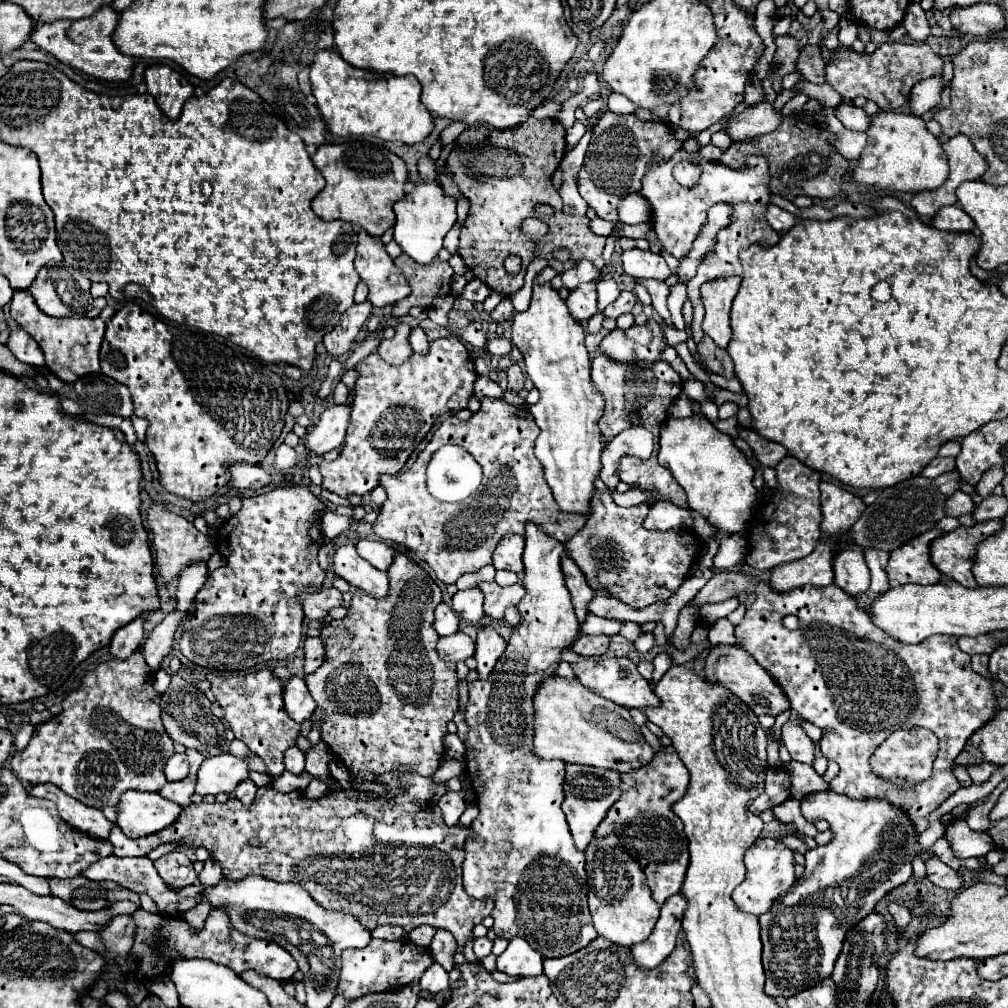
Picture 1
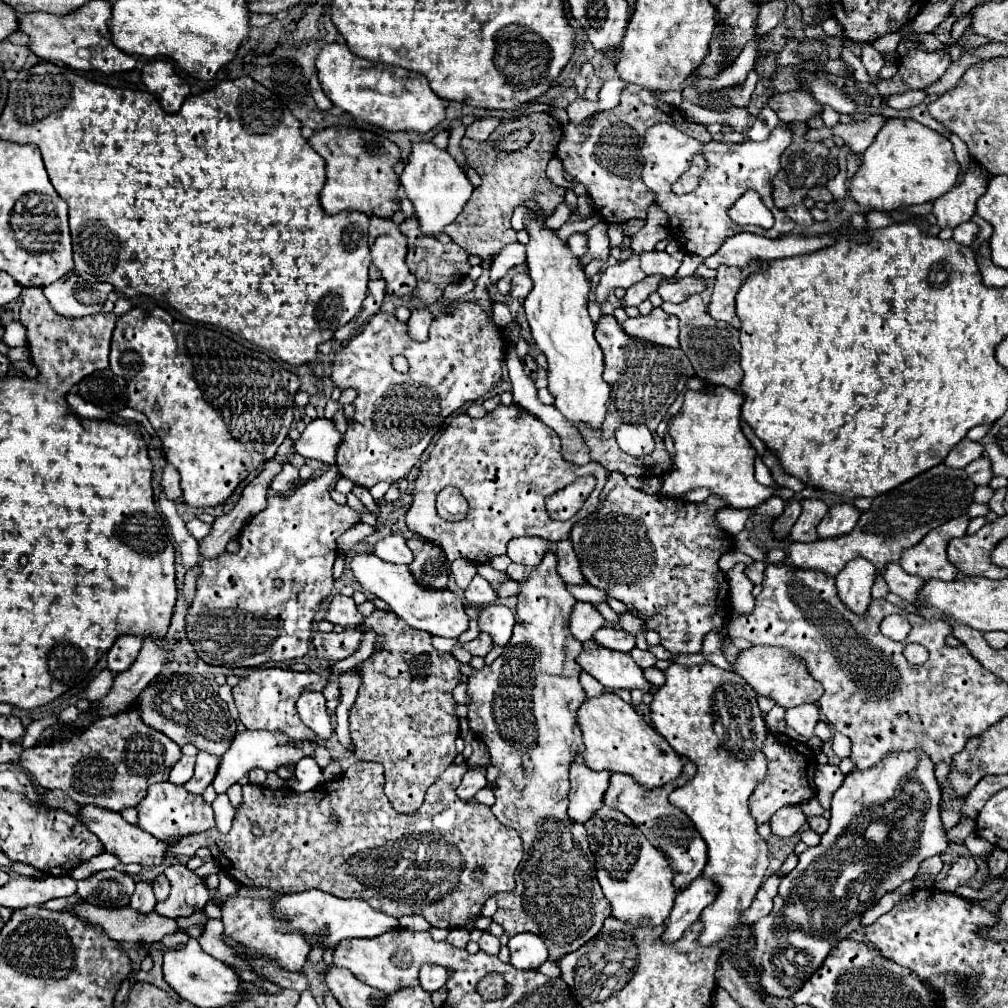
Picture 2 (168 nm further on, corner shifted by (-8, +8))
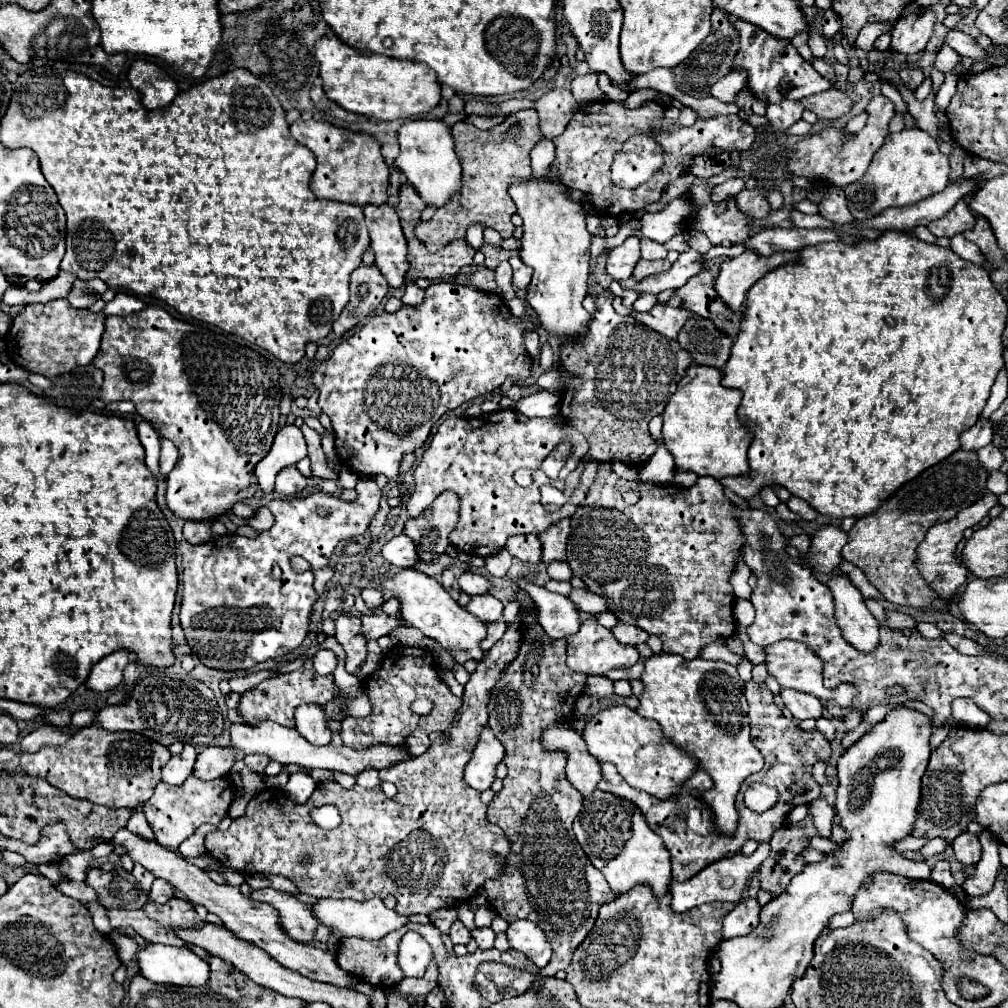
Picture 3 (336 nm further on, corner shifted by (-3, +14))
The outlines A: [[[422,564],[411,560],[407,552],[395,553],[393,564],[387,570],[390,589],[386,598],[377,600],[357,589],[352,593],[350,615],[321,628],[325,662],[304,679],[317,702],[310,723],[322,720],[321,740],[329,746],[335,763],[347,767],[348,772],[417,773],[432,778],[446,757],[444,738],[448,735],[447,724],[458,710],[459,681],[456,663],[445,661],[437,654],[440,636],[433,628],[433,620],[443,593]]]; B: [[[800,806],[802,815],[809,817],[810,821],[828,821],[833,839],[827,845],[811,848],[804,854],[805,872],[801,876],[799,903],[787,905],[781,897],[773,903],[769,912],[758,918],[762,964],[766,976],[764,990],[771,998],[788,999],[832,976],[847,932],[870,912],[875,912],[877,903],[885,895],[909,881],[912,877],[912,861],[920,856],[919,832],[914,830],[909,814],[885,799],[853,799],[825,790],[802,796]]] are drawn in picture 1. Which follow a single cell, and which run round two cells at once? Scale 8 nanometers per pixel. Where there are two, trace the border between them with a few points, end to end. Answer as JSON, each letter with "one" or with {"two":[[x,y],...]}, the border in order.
{"A":"one","B":"one"}

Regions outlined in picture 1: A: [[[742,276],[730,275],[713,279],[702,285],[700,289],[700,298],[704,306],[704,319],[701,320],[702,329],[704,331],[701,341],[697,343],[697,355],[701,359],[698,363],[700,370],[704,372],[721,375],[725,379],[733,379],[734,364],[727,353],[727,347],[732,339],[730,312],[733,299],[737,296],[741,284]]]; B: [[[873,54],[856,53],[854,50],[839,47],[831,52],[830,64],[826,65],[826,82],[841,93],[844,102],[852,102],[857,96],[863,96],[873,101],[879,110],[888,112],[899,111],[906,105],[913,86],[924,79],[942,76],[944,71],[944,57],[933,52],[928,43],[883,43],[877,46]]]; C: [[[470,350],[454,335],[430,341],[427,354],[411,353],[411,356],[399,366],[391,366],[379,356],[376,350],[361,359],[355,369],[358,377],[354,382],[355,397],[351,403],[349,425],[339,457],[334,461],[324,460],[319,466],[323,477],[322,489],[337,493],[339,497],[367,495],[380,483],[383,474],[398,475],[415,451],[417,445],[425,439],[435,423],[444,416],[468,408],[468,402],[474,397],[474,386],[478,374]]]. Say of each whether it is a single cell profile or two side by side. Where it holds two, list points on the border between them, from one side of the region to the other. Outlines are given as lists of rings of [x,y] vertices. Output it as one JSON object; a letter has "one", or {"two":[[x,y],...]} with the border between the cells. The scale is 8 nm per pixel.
{"A":{"two":[[704,334],[706,333],[716,344],[726,350]]},"B":"one","C":"one"}

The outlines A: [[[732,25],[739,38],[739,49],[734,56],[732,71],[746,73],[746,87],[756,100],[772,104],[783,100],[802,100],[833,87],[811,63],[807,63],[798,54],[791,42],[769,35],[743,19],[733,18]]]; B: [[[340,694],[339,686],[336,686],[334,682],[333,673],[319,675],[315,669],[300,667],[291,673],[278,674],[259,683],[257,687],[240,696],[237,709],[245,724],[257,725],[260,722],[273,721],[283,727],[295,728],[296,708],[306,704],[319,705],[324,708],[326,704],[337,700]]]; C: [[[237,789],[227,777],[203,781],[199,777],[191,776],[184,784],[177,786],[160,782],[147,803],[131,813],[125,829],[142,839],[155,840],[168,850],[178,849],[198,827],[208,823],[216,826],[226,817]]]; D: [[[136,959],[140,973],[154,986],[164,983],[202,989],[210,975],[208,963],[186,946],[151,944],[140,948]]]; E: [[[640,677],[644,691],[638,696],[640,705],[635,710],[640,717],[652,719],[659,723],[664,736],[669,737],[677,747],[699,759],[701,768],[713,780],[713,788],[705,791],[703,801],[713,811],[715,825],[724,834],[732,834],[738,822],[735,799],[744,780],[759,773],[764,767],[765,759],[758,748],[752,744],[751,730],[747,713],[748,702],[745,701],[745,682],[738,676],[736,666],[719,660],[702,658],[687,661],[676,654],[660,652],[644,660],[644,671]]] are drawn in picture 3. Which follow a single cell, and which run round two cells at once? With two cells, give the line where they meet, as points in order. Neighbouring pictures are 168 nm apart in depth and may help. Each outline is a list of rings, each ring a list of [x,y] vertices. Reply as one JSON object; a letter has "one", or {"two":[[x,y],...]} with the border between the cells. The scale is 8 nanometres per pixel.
{"A":"one","B":"one","C":{"two":[[139,809],[143,812],[155,839]]},"D":"one","E":"one"}

